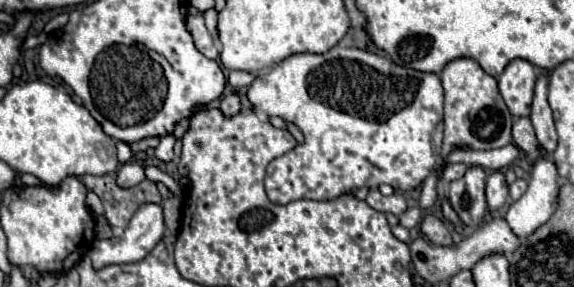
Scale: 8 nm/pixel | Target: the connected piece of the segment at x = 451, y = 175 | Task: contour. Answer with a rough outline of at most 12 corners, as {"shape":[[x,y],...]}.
{"shape":[[449,164],[443,170],[443,182],[459,180],[465,164]]}

